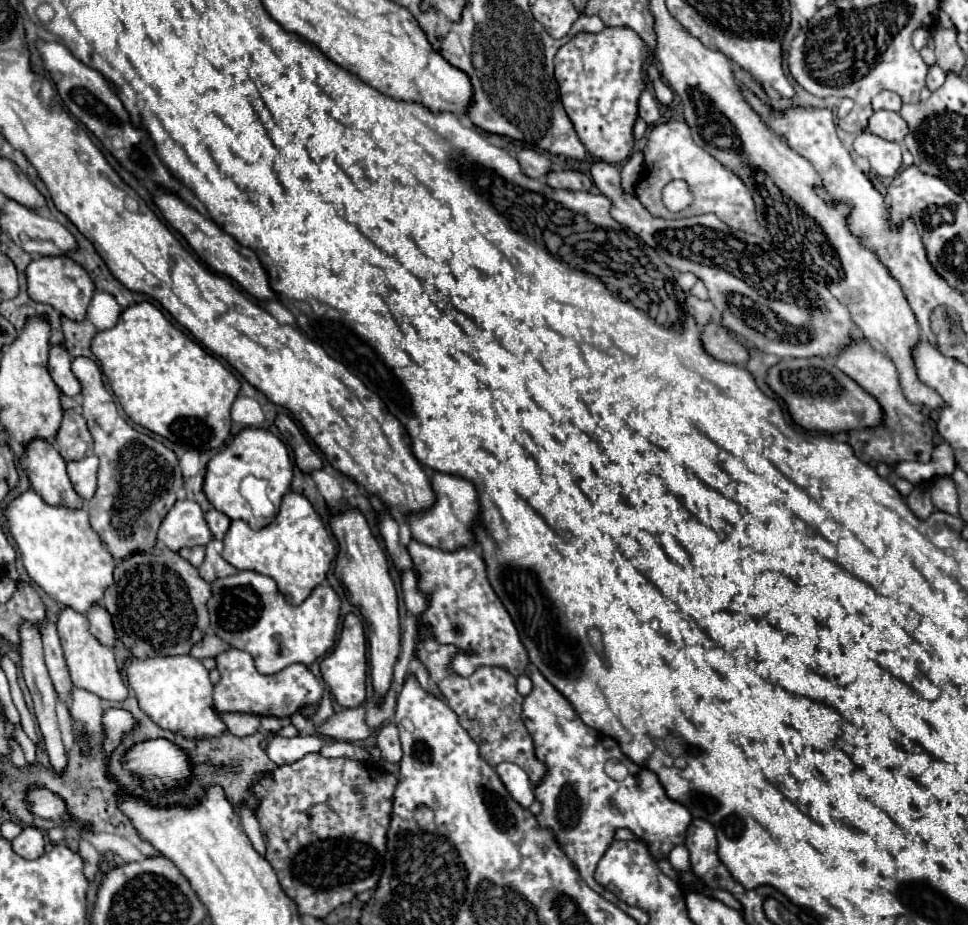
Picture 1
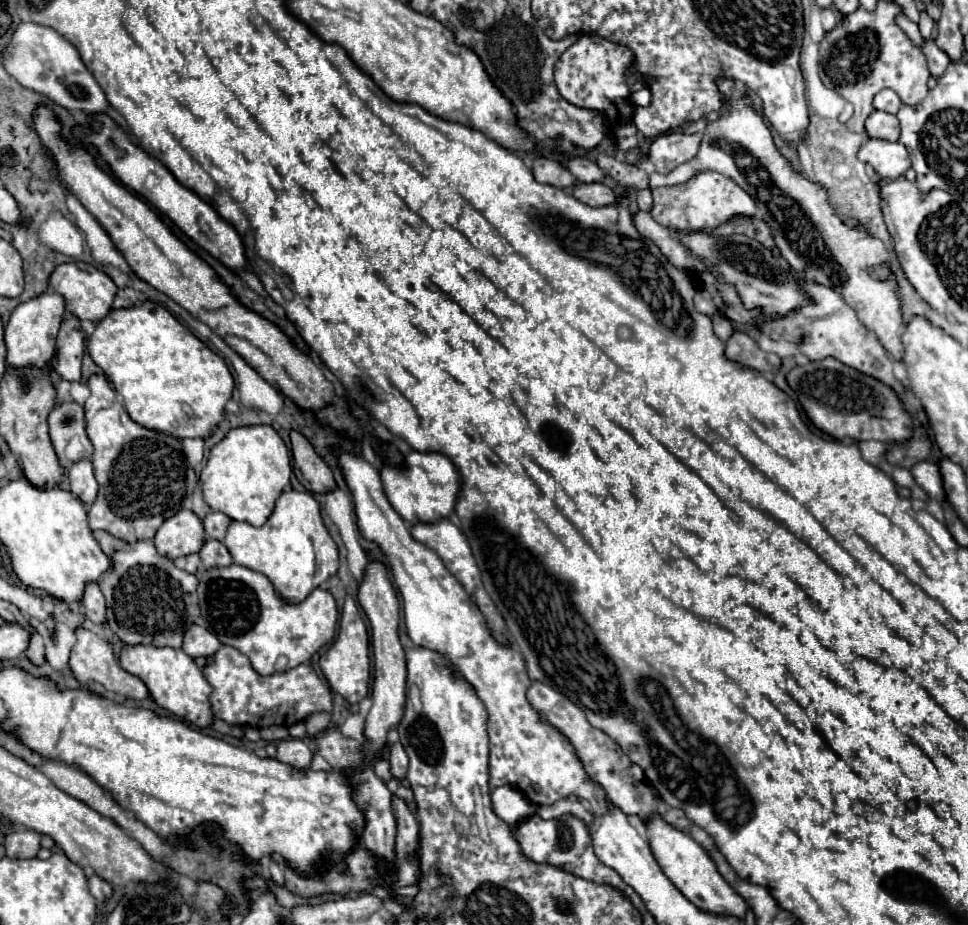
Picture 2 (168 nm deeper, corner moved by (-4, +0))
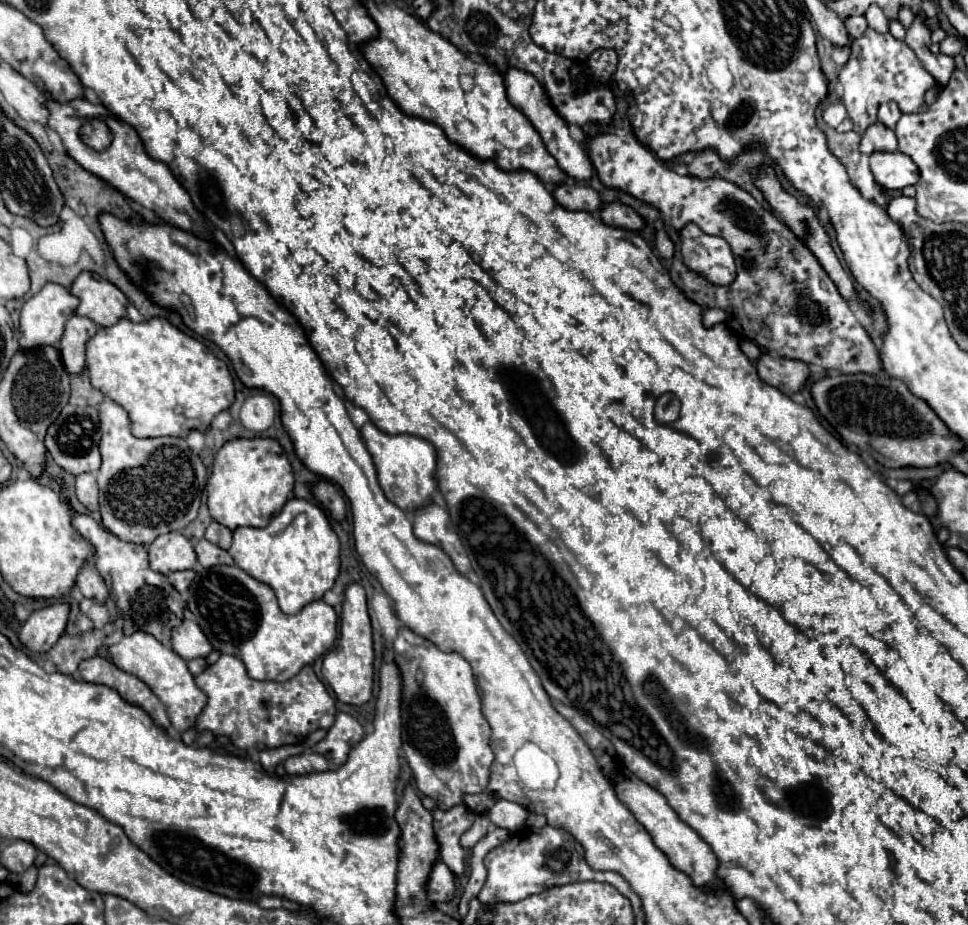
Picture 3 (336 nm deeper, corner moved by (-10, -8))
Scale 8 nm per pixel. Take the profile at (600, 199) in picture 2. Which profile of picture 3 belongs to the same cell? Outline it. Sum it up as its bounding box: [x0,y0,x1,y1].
[598,203,644,231]

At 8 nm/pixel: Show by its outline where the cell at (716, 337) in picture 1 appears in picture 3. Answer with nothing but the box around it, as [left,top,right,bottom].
[754,353,810,395]

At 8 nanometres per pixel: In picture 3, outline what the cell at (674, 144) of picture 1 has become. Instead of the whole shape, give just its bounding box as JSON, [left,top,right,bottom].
[682,223,736,285]

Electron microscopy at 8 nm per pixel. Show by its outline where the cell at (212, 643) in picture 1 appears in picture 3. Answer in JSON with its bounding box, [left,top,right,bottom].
[172,619,214,661]

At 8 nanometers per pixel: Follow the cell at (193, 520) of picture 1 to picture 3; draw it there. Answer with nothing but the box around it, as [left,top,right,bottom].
[148,531,198,575]

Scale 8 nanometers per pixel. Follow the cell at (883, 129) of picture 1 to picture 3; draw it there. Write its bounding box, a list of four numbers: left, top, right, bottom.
[860,123,898,153]

